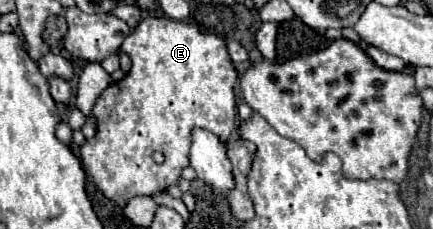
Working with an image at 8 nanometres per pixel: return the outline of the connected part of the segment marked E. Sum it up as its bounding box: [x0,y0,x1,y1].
[81,16,237,206]

